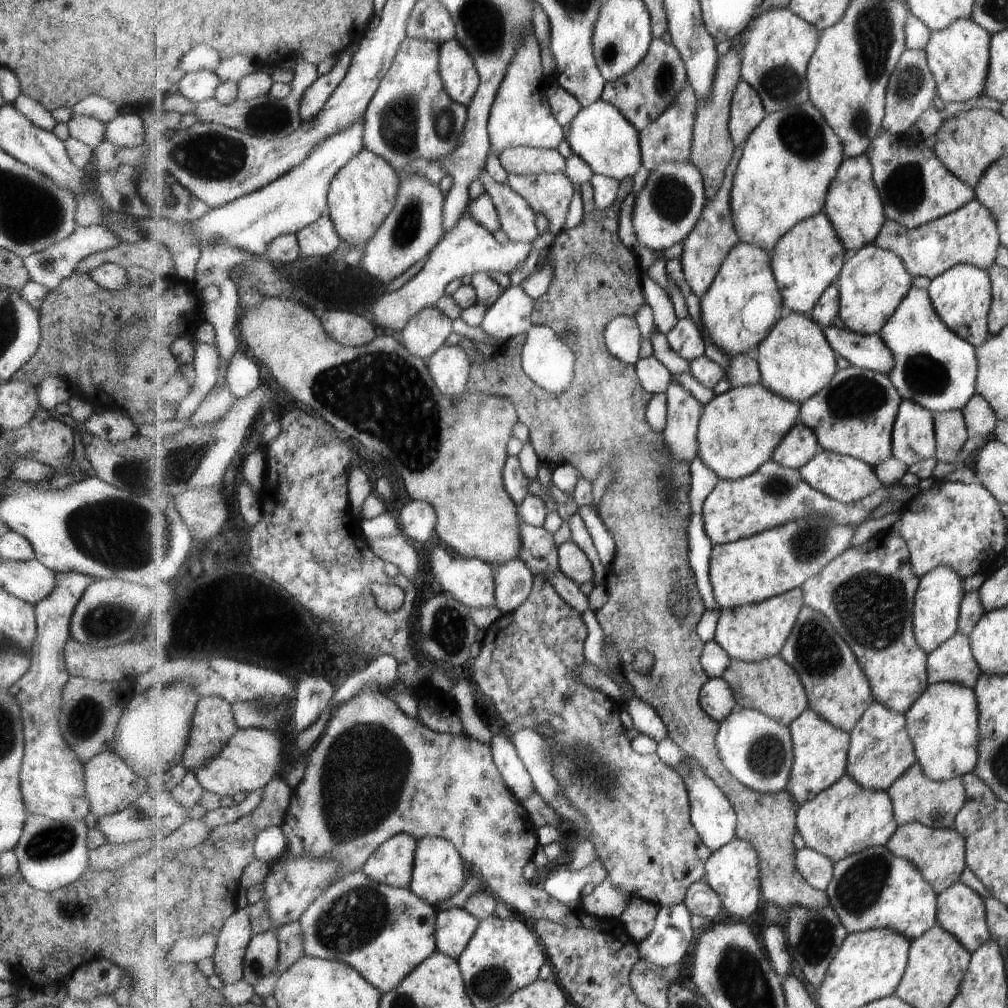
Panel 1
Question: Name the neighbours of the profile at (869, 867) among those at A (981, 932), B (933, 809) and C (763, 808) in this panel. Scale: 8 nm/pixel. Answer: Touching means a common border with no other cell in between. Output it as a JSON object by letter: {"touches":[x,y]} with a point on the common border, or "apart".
{"A":{"touches":[937,909]},"B":"apart","C":{"touches":[828,897]}}

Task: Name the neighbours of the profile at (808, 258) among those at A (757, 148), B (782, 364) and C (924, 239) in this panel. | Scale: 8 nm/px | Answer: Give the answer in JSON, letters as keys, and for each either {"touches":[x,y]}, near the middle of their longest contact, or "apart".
{"A":{"touches":[793,228]},"B":{"touches":[799,312]},"C":"apart"}

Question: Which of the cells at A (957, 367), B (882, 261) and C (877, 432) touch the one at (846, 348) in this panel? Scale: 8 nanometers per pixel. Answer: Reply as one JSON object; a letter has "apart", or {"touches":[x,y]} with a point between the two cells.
{"A":{"touches":[889,350]},"B":{"touches":[856,332]},"C":{"touches":[870,369]}}

